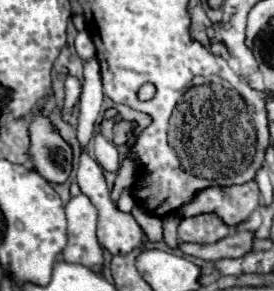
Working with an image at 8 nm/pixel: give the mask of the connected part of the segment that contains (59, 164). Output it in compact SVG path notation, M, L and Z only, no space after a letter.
M44 116L30 122L30 156L48 182L66 182L72 172L72 148L52 130Z

